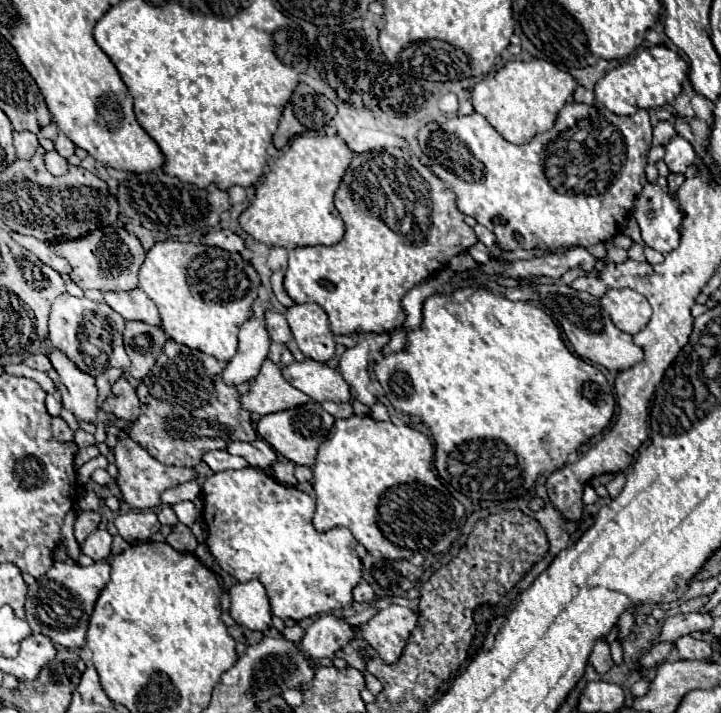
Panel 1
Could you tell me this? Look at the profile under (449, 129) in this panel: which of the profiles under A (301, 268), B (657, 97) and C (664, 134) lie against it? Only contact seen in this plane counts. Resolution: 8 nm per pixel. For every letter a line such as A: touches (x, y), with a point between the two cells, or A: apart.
A: touches (448, 186)
B: touches (622, 115)
C: touches (652, 134)

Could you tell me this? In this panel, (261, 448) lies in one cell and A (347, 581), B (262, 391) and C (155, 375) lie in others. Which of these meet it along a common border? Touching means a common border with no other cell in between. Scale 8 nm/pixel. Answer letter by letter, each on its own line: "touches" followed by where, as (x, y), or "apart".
A: touches (256, 467)
B: apart
C: touches (240, 441)

